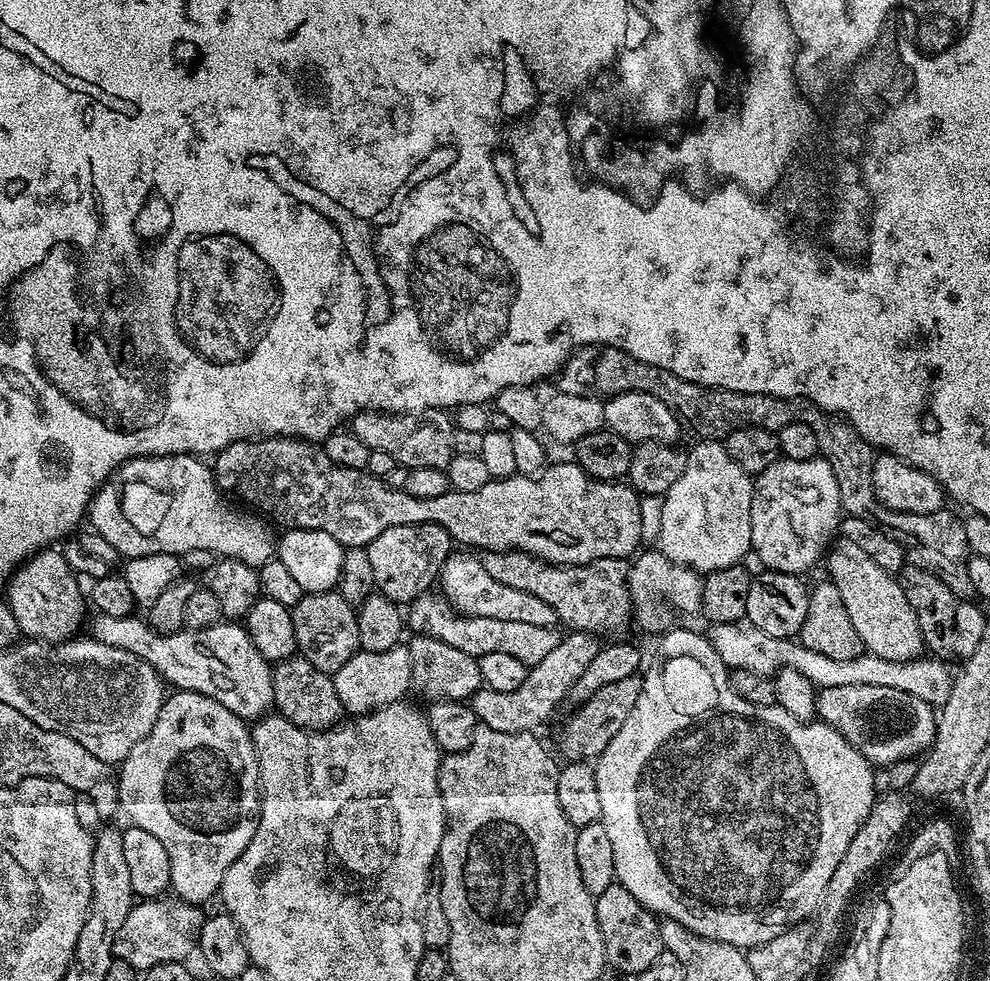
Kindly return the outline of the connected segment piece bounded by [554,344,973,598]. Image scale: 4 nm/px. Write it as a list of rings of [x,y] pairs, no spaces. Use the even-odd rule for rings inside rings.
[[[588,344],[584,348],[577,348],[556,373],[554,388],[562,394],[578,394],[578,398],[594,398],[601,402],[609,396],[627,392],[654,394],[658,402],[666,402],[666,406],[670,406],[685,429],[693,428],[700,440],[720,442],[734,430],[743,428],[761,428],[779,434],[784,424],[808,424],[818,438],[820,456],[830,462],[830,470],[834,470],[843,515],[862,518],[870,522],[870,526],[882,530],[882,534],[894,537],[904,547],[907,559],[915,567],[925,568],[927,572],[933,572],[935,576],[942,578],[942,582],[946,582],[946,586],[950,586],[954,594],[962,598],[973,595],[970,574],[966,574],[966,562],[970,553],[964,520],[948,512],[949,510],[934,514],[906,514],[892,512],[877,504],[872,489],[872,463],[876,461],[877,453],[871,444],[867,444],[848,425],[847,420],[822,410],[814,402],[802,398],[787,400],[781,396],[707,388],[701,384],[686,382],[678,378],[678,374],[670,374],[670,370],[650,366],[650,362],[642,362],[628,352],[623,352],[621,348],[610,348],[607,344]]]

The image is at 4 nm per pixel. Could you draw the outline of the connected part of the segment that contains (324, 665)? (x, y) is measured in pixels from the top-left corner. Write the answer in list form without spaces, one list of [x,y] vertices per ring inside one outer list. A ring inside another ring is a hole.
[[[338,590],[331,592],[305,592],[304,597],[292,607],[292,621],[294,622],[294,638],[296,639],[296,650],[303,656],[310,666],[318,666],[318,670],[329,674],[335,674],[354,658],[356,652],[361,651],[358,638],[357,609]]]

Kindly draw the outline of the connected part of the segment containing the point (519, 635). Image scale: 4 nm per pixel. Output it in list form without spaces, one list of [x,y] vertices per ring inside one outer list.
[[[432,595],[419,596],[410,605],[415,631],[438,638],[446,642],[446,646],[462,650],[462,654],[470,654],[477,658],[495,652],[511,654],[513,658],[518,658],[518,662],[531,666],[542,662],[542,658],[546,658],[546,654],[550,654],[550,650],[554,650],[560,641],[561,633],[555,627],[533,626],[527,622],[502,622],[502,618],[461,616],[459,612],[453,610],[443,595]]]

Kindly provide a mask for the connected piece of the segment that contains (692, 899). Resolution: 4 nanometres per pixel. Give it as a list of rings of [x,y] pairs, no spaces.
[[[720,688],[720,700],[724,700],[724,712],[712,712],[720,704],[708,704],[708,700],[692,700],[688,692],[668,700],[668,696],[638,696],[625,725],[618,730],[613,741],[595,761],[598,795],[601,798],[600,823],[610,846],[614,850],[615,883],[621,884],[649,912],[666,920],[676,920],[686,930],[718,942],[747,950],[762,942],[770,942],[793,924],[807,919],[820,904],[830,876],[850,845],[850,840],[862,826],[878,793],[874,786],[875,771],[836,728],[823,722],[805,722],[786,714],[775,706],[750,706],[742,702],[732,688]]]

